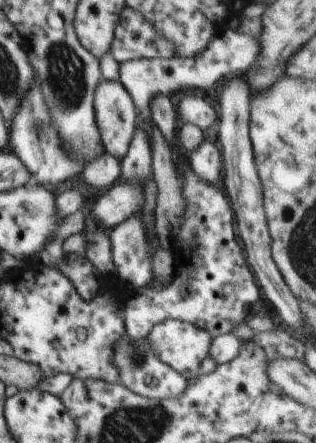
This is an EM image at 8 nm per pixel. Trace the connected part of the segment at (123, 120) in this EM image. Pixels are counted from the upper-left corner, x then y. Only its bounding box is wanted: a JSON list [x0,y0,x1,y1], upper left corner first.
[94,79,137,162]

